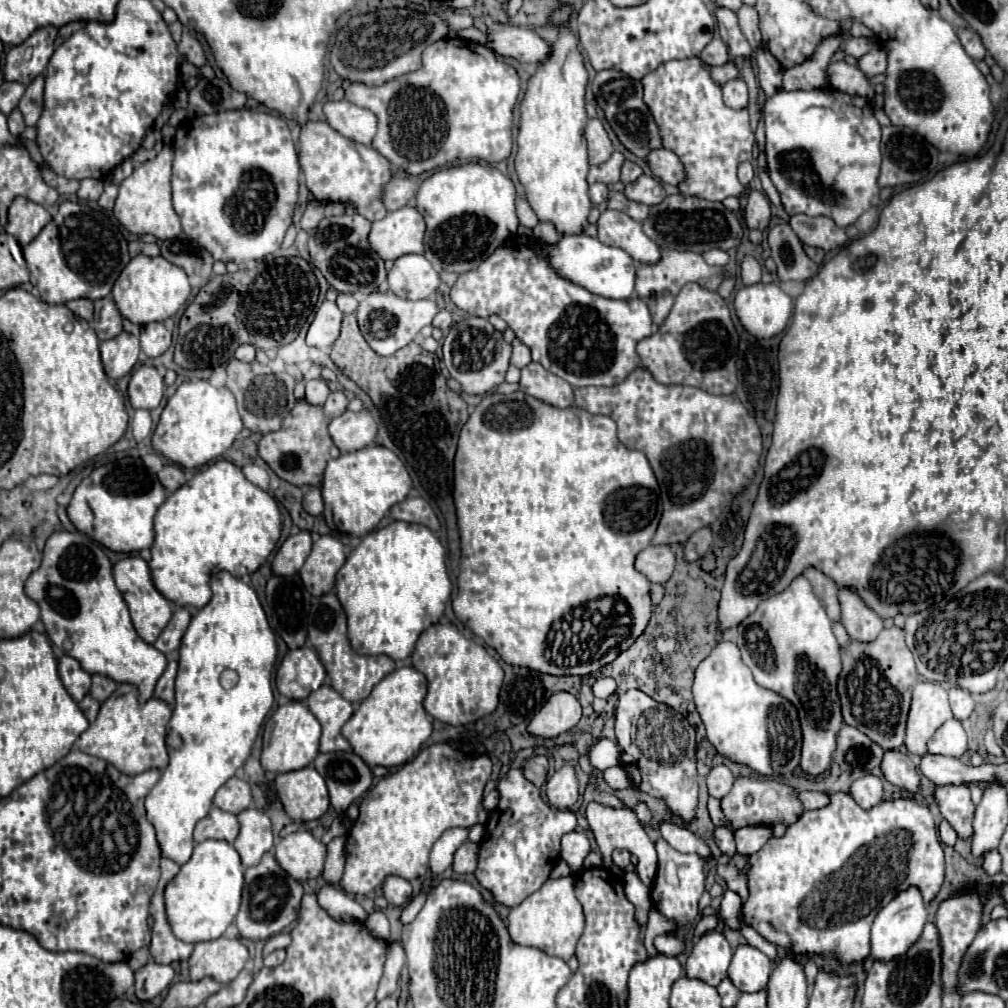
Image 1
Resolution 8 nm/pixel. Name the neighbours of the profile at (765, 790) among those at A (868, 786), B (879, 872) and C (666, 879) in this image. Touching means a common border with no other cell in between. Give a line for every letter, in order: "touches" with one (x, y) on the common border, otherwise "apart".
A: apart
B: touches (788, 826)
C: apart

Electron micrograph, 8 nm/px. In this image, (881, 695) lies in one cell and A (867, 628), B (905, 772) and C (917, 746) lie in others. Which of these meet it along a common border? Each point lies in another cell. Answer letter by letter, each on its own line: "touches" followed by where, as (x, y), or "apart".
A: touches (870, 640)
B: touches (894, 749)
C: touches (907, 713)

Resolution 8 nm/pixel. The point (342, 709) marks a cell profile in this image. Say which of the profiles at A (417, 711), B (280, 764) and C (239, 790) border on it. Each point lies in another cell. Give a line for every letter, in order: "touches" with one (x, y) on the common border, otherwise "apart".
A: touches (343, 725)
B: touches (317, 722)
C: apart

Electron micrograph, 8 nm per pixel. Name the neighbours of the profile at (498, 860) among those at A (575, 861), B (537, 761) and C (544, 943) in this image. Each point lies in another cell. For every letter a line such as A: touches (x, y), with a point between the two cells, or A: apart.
A: touches (561, 839)
B: touches (530, 780)
C: touches (530, 894)

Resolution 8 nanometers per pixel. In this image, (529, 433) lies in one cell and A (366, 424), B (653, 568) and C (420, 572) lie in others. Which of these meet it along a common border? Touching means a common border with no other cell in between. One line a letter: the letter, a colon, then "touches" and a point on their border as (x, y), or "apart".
A: apart
B: touches (638, 570)
C: touches (453, 593)

